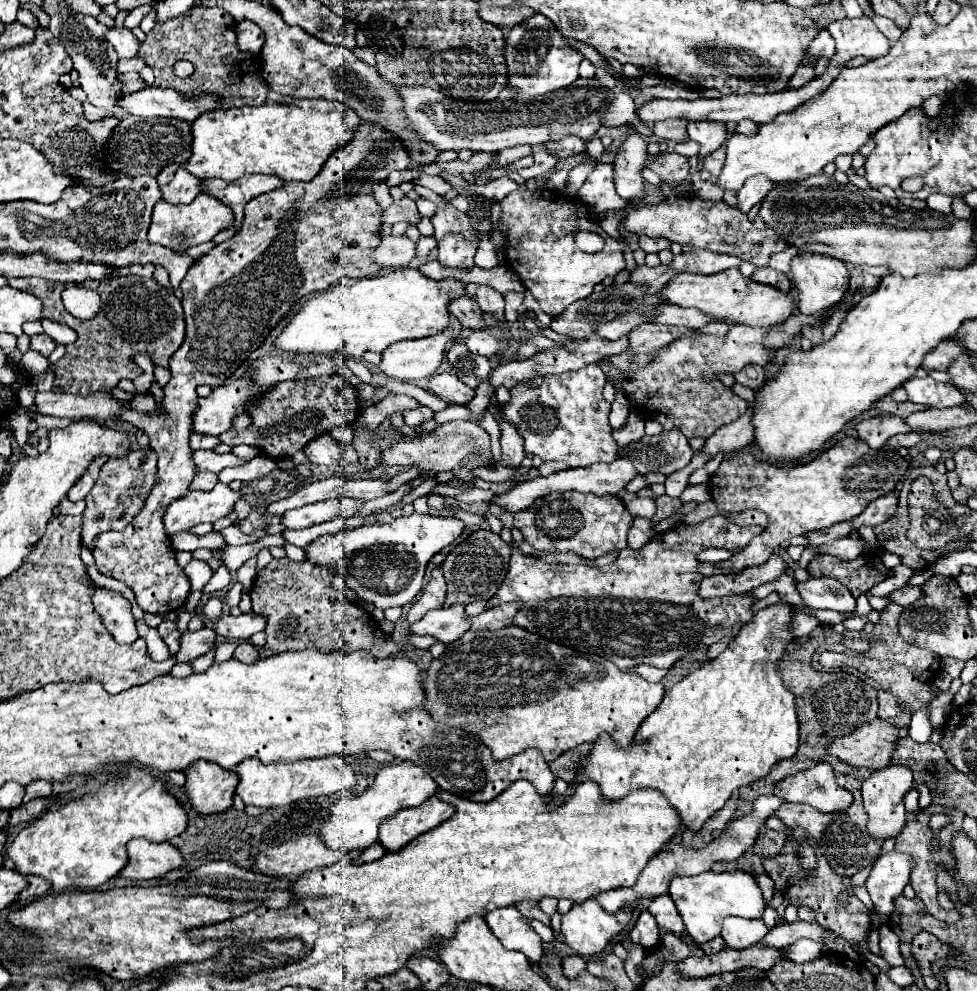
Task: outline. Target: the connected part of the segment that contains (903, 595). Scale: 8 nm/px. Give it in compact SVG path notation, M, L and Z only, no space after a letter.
M912 586L912 588L900 588L896 592L890 594L892 602L896 604L902 604L902 606L910 606L912 602L916 602L922 594L922 586Z

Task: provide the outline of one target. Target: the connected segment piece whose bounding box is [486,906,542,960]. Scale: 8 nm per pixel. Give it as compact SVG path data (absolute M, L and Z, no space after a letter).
M504 906L488 912L486 924L506 948L524 952L528 960L540 960L542 940L526 924L524 916L516 910L516 906Z

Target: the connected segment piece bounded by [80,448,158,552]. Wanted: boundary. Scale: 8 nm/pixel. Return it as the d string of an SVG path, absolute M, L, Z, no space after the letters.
M152 448L132 450L124 460L108 460L100 470L94 488L86 496L86 510L82 514L82 534L80 534L82 546L88 552L92 552L98 534L126 528L126 524L130 524L132 518L136 518L136 512L144 508L150 490L156 486L156 478L158 478L156 452L152 452Z

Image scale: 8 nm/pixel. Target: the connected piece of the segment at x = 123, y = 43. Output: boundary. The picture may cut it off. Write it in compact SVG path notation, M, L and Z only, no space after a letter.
M122 28L122 30L110 30L108 32L108 40L110 44L116 48L120 58L134 58L140 50L140 42L138 38L132 34L132 30Z

